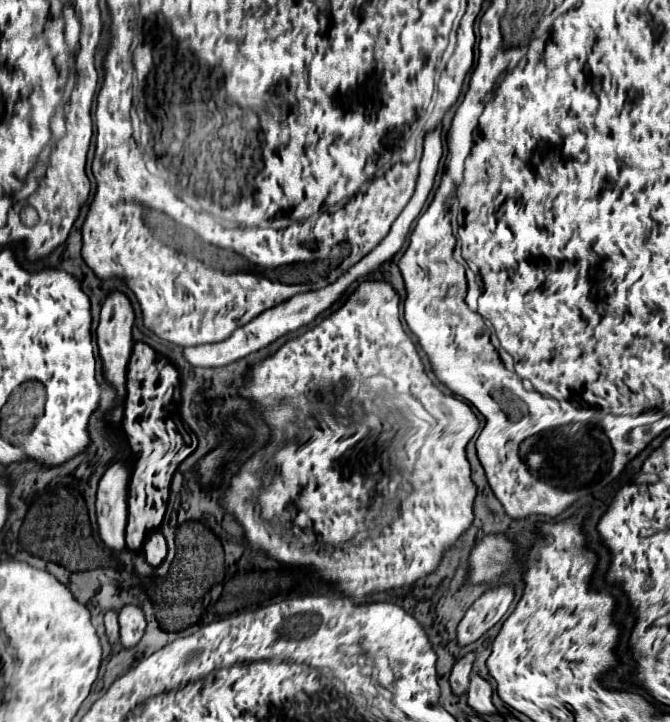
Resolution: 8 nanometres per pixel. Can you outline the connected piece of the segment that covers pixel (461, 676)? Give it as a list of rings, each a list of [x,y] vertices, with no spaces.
[[[469,652],[465,654],[453,668],[451,672],[451,688],[455,696],[463,696],[469,690],[469,678],[471,678],[471,666],[473,666],[475,654]]]

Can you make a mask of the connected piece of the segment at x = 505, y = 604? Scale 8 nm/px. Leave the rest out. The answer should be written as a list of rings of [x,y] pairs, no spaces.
[[[499,584],[489,588],[463,616],[457,626],[457,644],[469,646],[479,640],[491,626],[495,626],[513,602],[513,586]]]

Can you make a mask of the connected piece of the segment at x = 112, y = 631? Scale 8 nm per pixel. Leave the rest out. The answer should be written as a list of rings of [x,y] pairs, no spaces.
[[[115,612],[105,614],[105,632],[107,632],[109,644],[115,644],[119,640],[119,624],[117,624],[117,614]]]

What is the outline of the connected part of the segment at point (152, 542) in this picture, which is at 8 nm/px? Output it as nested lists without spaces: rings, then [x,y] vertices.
[[[153,532],[153,534],[147,538],[147,542],[145,542],[145,546],[143,546],[143,552],[145,552],[147,564],[153,566],[153,568],[157,568],[157,566],[163,562],[165,554],[167,554],[165,538],[163,538],[159,532]]]

